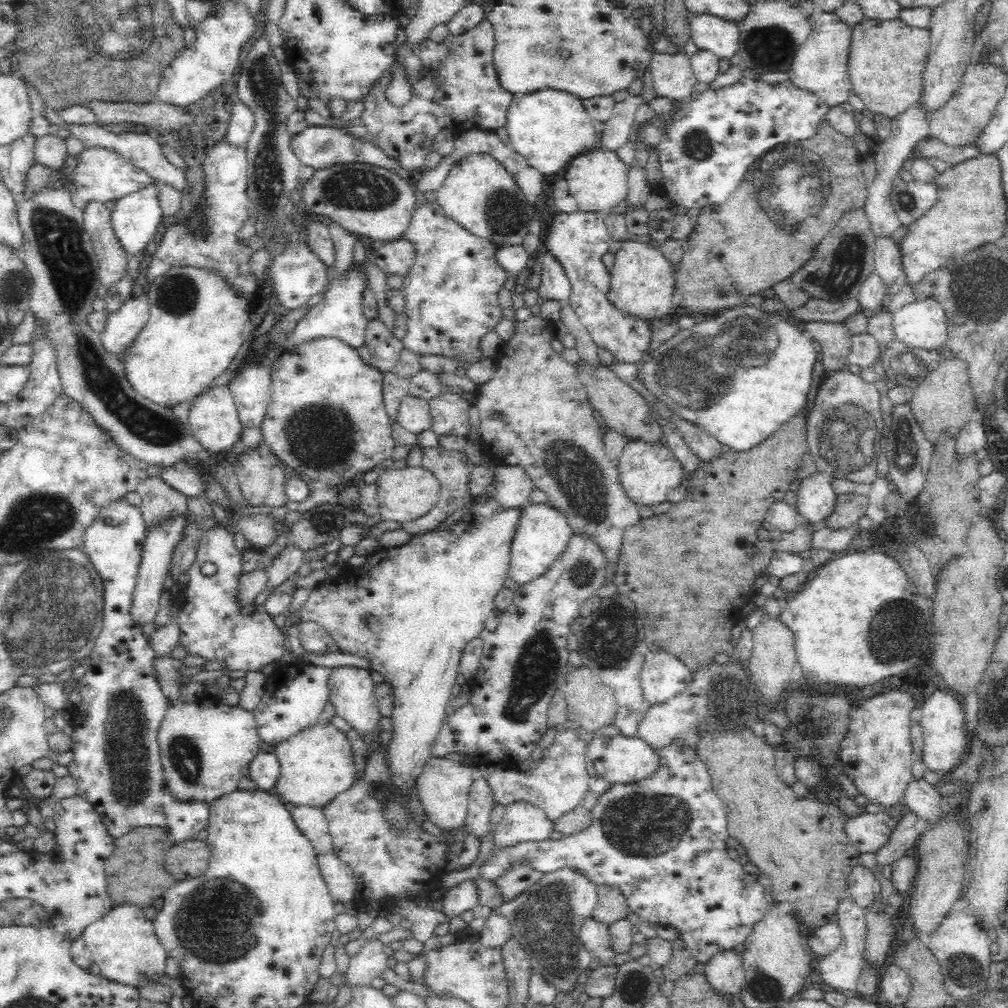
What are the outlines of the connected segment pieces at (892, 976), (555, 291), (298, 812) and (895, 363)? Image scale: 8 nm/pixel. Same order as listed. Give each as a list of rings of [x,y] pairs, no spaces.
[[[893,963],[884,968],[881,977],[878,991],[884,996],[884,1000],[893,1005],[903,1005],[912,988],[910,975]]]
[[[549,251],[542,254],[539,261],[542,263],[541,285],[537,289],[539,296],[545,300],[568,303],[572,285],[562,263]]]
[[[285,802],[291,817],[304,837],[312,844],[317,854],[326,854],[333,850],[332,836],[329,831],[329,820],[321,807],[306,806]]]
[[[897,338],[882,349],[881,353],[879,361],[886,375],[897,384],[911,389],[915,389],[940,362],[940,354],[936,349],[910,348]]]

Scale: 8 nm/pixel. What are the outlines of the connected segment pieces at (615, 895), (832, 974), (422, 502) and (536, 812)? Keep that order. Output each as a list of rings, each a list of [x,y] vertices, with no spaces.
[[[602,885],[597,888],[597,903],[592,913],[592,919],[610,926],[613,922],[626,919],[630,907],[616,887]]]
[[[844,896],[838,900],[836,914],[838,914],[837,923],[842,933],[842,941],[832,954],[819,961],[819,975],[832,990],[851,994],[855,993],[858,977],[866,965],[864,959],[867,933],[866,909],[858,906],[849,896]]]
[[[388,464],[379,468],[376,484],[376,499],[378,499],[378,517],[380,520],[406,522],[416,520],[430,512],[438,502],[440,483],[438,479],[425,468],[407,465],[395,468]]]
[[[526,801],[513,802],[505,807],[502,819],[494,826],[494,851],[526,842],[548,840],[553,831],[553,821],[547,817],[545,810]]]

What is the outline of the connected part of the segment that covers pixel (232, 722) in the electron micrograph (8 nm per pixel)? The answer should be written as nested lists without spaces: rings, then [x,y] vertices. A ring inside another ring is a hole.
[[[171,652],[155,658],[153,665],[158,672],[161,692],[167,701],[164,718],[158,727],[157,741],[161,752],[164,783],[166,783],[172,798],[178,802],[202,801],[202,803],[210,804],[213,800],[238,790],[238,780],[246,773],[250,761],[261,751],[258,745],[262,740],[259,737],[253,713],[238,705],[223,705],[221,702],[207,697],[184,703],[182,688],[190,680],[192,672],[196,672],[198,669],[190,670],[190,667],[184,667],[184,662],[172,658]]]

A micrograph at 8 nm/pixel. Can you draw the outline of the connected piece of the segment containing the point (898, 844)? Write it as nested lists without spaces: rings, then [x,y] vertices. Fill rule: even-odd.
[[[909,811],[903,814],[902,819],[893,829],[888,844],[876,852],[876,866],[884,868],[906,855],[907,850],[915,847],[924,829],[925,823],[919,821],[915,813]]]

